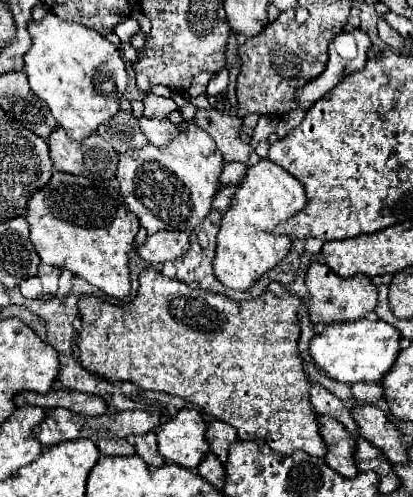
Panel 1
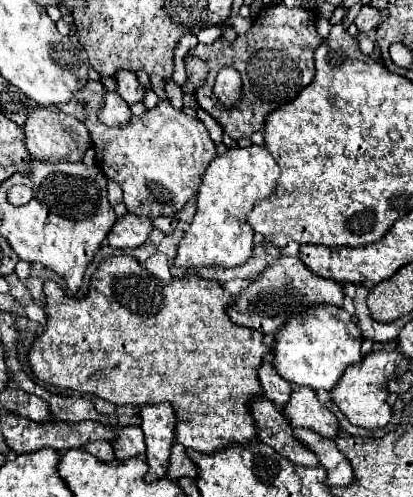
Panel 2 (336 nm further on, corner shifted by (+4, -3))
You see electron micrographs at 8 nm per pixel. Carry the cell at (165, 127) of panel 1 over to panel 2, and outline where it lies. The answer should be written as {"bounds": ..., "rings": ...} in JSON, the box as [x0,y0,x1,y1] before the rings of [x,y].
{"bounds":[99,91,131,127],"rings":[[[105,91],[103,109],[99,111],[99,121],[105,123],[107,127],[115,127],[115,125],[125,125],[129,117],[131,117],[129,105],[125,105],[125,101],[121,101],[121,97],[115,91]]]}

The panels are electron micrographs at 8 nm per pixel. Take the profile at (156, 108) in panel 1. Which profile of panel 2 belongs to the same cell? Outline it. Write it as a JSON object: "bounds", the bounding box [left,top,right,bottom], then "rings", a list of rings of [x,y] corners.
{"bounds":[113,69,145,105],"rings":[[[119,69],[113,79],[117,81],[117,93],[123,97],[123,101],[127,105],[133,105],[133,103],[139,103],[143,101],[143,95],[145,95],[145,87],[137,81],[135,73],[129,71],[129,69]]]}

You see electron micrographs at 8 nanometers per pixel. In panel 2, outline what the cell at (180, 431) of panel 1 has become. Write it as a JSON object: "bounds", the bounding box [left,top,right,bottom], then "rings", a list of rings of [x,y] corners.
{"bounds":[141,403,175,481],"rings":[[[169,403],[157,405],[143,405],[141,407],[141,429],[145,433],[147,445],[147,465],[149,471],[145,473],[145,481],[157,481],[165,475],[165,465],[169,465],[169,449],[175,441],[175,413]]]}

